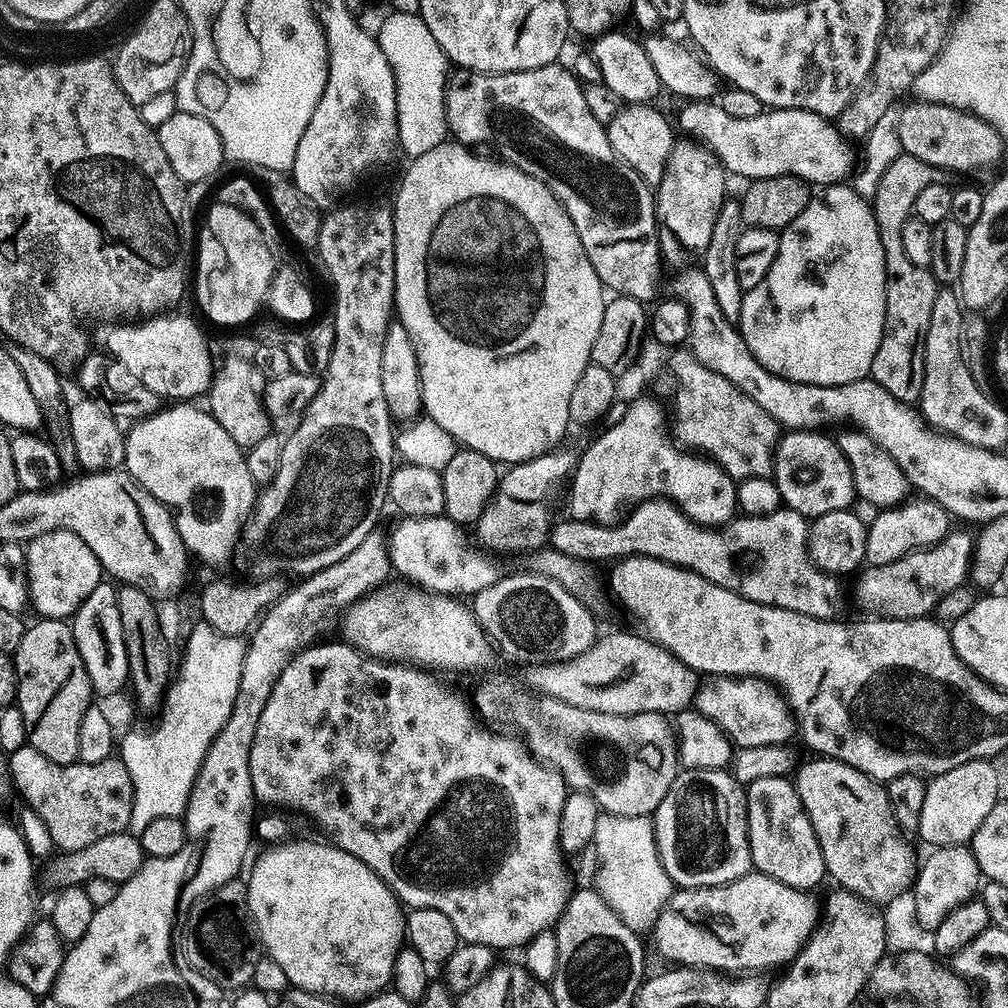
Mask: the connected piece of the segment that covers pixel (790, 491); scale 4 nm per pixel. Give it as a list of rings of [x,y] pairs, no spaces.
[[[792,430],[787,435],[785,440],[779,441],[774,452],[774,483],[781,501],[805,518],[851,509],[856,488],[852,485],[852,465],[843,451],[820,436],[824,434]]]

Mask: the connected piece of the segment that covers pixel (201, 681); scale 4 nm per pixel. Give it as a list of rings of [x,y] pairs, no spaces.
[[[208,623],[198,624],[192,633],[191,631],[187,633],[188,649],[184,652],[182,676],[177,682],[175,679],[166,693],[166,701],[162,708],[164,718],[161,724],[149,734],[148,740],[135,740],[135,735],[129,734],[118,744],[119,759],[123,760],[132,779],[131,827],[136,830],[145,828],[150,822],[154,822],[154,818],[183,817],[187,812],[192,784],[196,781],[196,775],[200,772],[209,746],[222,730],[226,718],[230,718],[232,703],[238,694],[238,682],[242,678],[242,666],[246,653],[245,641],[239,635],[225,636]]]

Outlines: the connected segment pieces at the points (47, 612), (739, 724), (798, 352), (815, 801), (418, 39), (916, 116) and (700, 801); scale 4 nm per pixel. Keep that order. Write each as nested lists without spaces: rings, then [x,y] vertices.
[[[64,528],[54,529],[52,532],[43,533],[27,541],[28,548],[28,574],[26,573],[26,583],[28,588],[28,599],[31,607],[36,607],[36,616],[49,620],[62,620],[71,617],[79,608],[80,603],[87,598],[90,590],[94,590],[102,582],[102,569],[94,550],[78,538],[78,534],[67,532]]]
[[[760,678],[756,688],[728,688],[724,693],[708,688],[695,697],[695,707],[700,707],[705,717],[711,718],[740,748],[753,748],[767,744],[783,744],[791,741],[793,713],[788,701],[779,691],[764,692],[770,688],[769,681]]]
[[[832,186],[827,189],[824,197],[814,198],[798,214],[794,222],[790,222],[779,233],[780,245],[778,254],[774,258],[774,266],[750,291],[744,293],[742,310],[738,321],[738,331],[744,337],[750,354],[767,372],[773,376],[780,376],[783,380],[790,380],[794,384],[812,384],[815,388],[837,388],[843,384],[849,384],[855,380],[863,380],[872,371],[874,354],[878,354],[878,342],[882,342],[884,333],[884,283],[886,282],[886,270],[884,269],[884,251],[882,250],[882,238],[878,238],[878,226],[872,213],[869,201],[848,186]]]
[[[816,758],[813,764],[795,773],[794,783],[804,812],[814,826],[827,875],[831,879],[833,876],[843,891],[860,897],[861,901],[869,905],[887,906],[911,889],[918,871],[918,856],[916,860],[907,838],[900,833],[900,828],[896,825],[896,816],[892,813],[893,801],[889,793],[885,789],[884,793],[880,789],[883,787],[877,781],[871,780],[869,776],[862,776],[858,770],[841,764],[839,760]]]
[[[392,12],[380,24],[378,31],[378,43],[382,54],[392,67],[392,73],[396,79],[396,121],[398,122],[398,148],[402,153],[405,152],[408,158],[415,158],[434,150],[434,146],[445,143],[446,133],[448,132],[448,117],[445,115],[446,105],[446,85],[450,80],[450,61],[444,55],[434,34],[426,26],[426,22],[421,20],[417,14],[402,14]]]
[[[905,103],[897,118],[897,136],[907,155],[937,170],[970,170],[992,163],[1000,154],[1000,135],[983,120],[945,104]]]
[[[707,770],[708,772],[692,772],[689,776],[684,774],[677,775],[676,780],[670,786],[670,790],[666,794],[666,798],[662,798],[662,802],[657,806],[654,813],[654,827],[656,829],[656,853],[660,855],[662,866],[666,870],[666,874],[672,879],[673,885],[682,887],[684,890],[692,890],[688,888],[700,888],[696,890],[714,890],[719,884],[732,884],[738,878],[742,878],[748,872],[753,871],[752,851],[750,850],[750,842],[748,841],[748,809],[746,807],[746,792],[738,783],[735,775],[729,774],[724,770]]]

